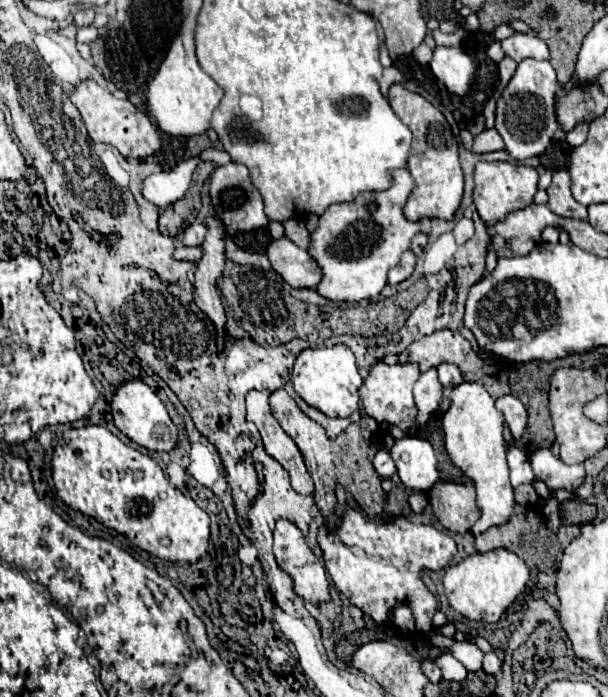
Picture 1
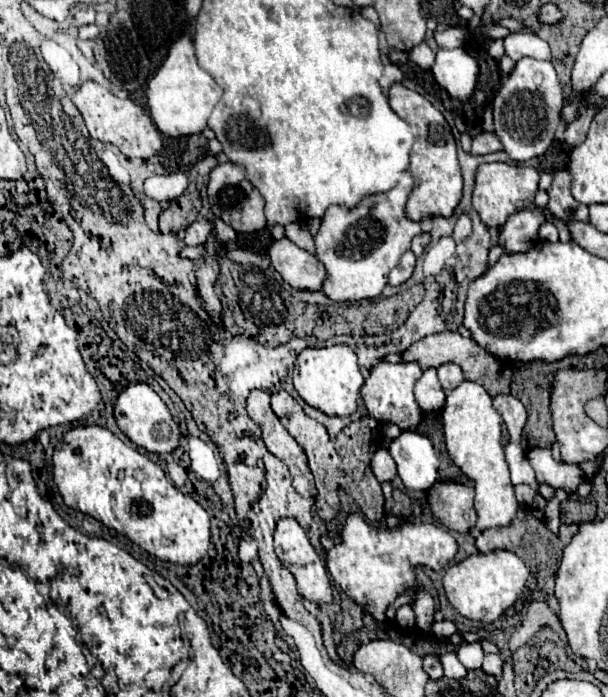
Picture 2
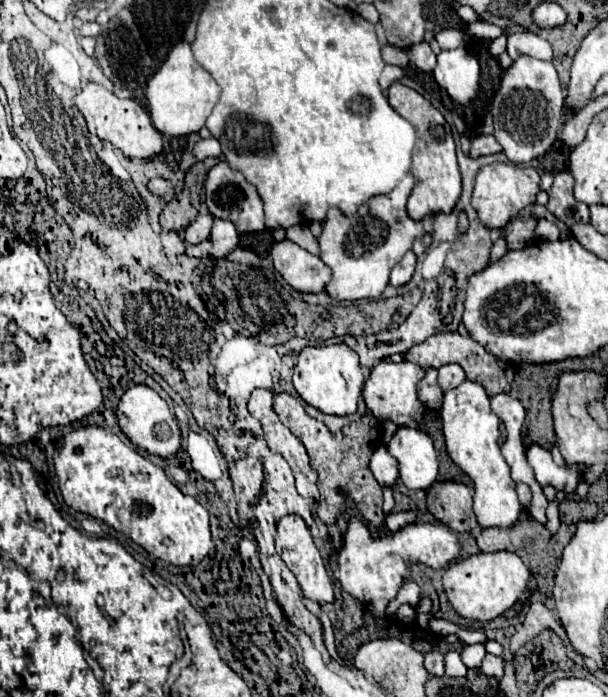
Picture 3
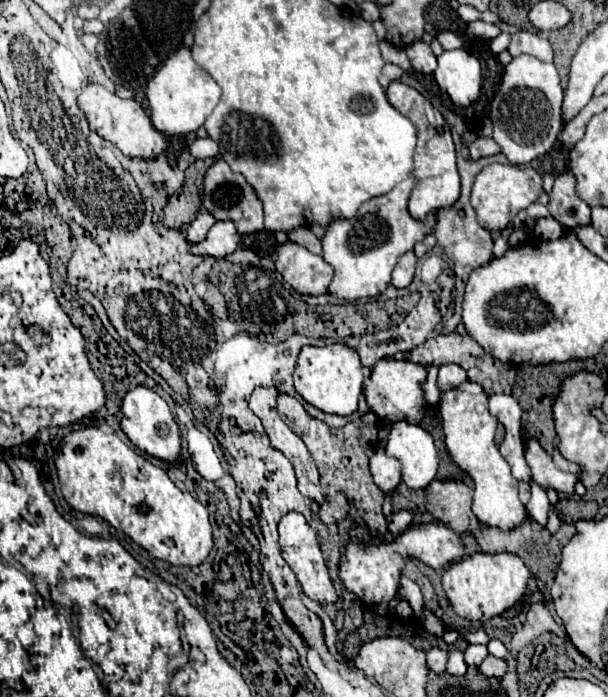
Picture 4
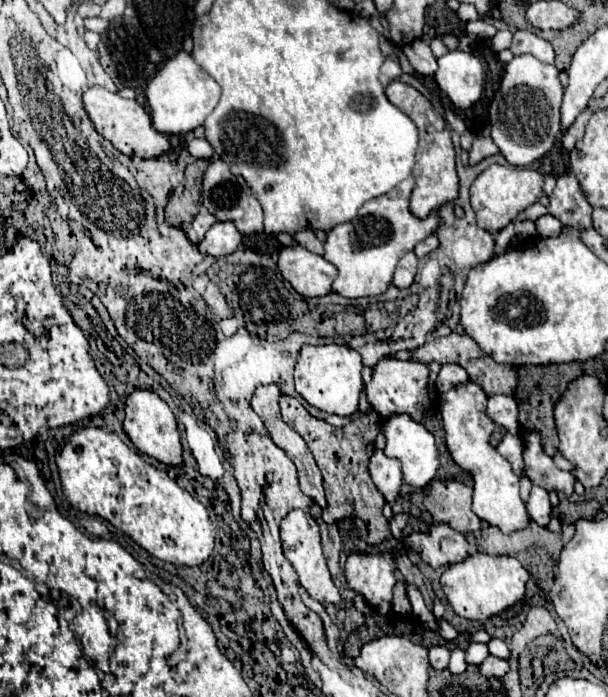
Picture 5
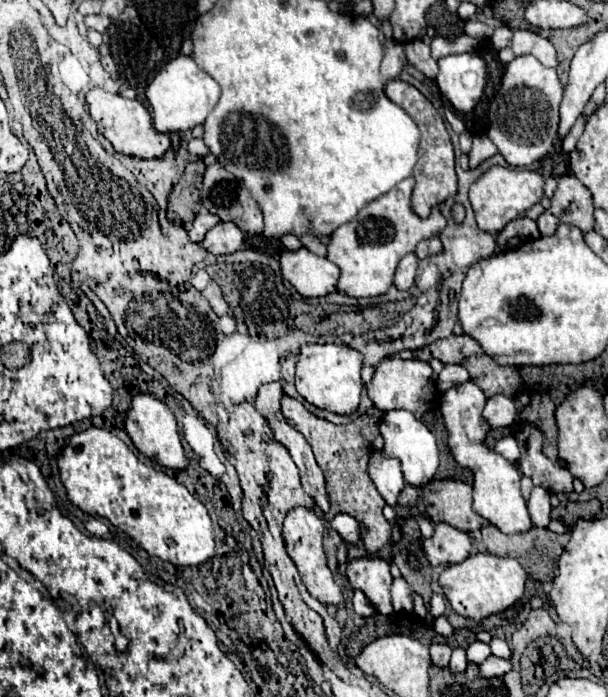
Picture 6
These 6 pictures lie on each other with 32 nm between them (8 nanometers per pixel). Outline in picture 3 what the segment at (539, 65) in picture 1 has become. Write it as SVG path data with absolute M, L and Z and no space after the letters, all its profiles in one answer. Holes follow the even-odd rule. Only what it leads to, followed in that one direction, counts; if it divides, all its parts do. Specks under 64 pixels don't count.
M532 56L516 58L502 78L502 86L492 100L490 114L494 120L494 138L498 140L498 144L502 146L502 150L510 162L526 164L526 162L546 154L556 140L556 132L562 126L562 116L564 116L564 92L562 92L554 64L536 60Z

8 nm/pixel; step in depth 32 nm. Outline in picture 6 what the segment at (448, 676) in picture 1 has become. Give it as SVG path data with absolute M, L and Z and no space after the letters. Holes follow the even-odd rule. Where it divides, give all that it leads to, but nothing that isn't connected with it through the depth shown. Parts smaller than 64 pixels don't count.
M454 648L452 652L452 658L450 658L450 670L452 672L464 672L466 670L466 650L464 648Z

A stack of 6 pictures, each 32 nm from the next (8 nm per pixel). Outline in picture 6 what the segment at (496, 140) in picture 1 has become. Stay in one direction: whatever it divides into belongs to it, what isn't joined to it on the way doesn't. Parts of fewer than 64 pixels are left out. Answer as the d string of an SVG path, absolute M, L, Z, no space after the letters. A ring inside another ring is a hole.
M476 136L472 150L470 150L470 168L476 168L478 164L482 164L484 160L488 160L490 156L494 156L498 150L496 146L490 142L488 136Z

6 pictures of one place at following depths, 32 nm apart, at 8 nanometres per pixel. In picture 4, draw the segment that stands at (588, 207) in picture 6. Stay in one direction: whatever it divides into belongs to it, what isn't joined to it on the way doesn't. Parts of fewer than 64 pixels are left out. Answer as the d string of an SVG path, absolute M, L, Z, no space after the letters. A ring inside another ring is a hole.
M572 172L556 176L548 210L552 218L556 218L566 228L590 224L590 206L576 196L576 178L572 176Z

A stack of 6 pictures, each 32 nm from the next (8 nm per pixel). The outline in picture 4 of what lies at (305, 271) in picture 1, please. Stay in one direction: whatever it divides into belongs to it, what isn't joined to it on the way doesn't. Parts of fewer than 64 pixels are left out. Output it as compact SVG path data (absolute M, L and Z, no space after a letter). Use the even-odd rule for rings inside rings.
M294 242L276 248L276 270L298 294L306 296L326 294L334 276L334 268L324 262L322 256L316 256Z

